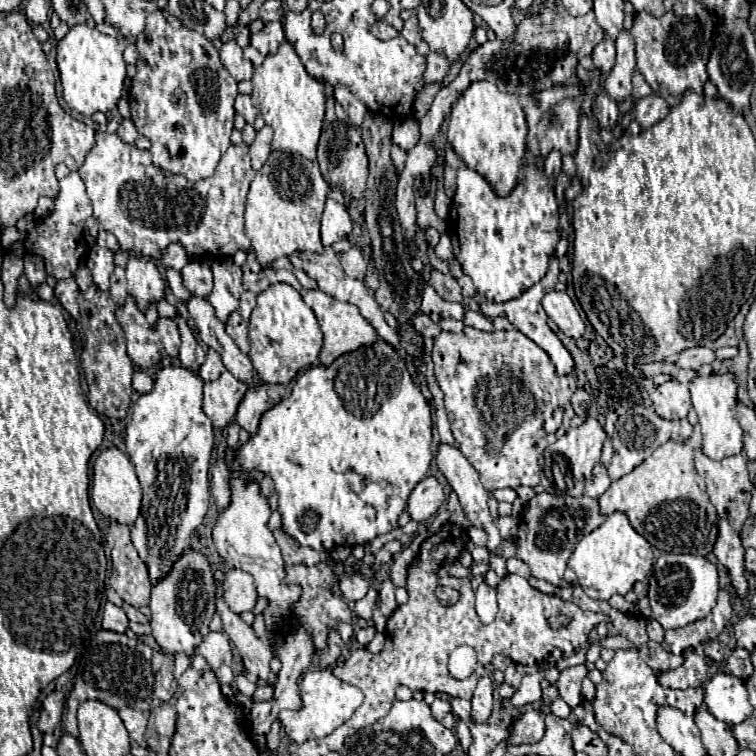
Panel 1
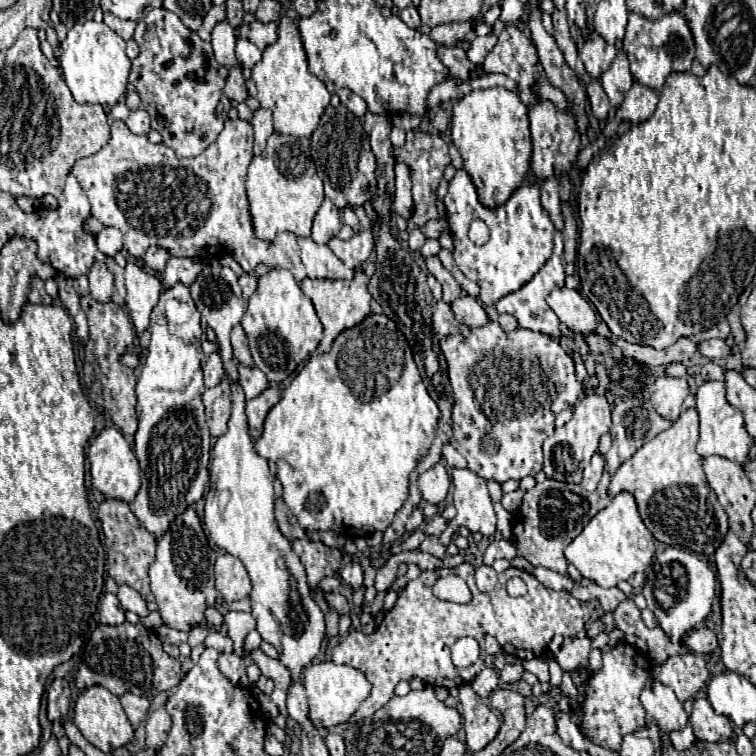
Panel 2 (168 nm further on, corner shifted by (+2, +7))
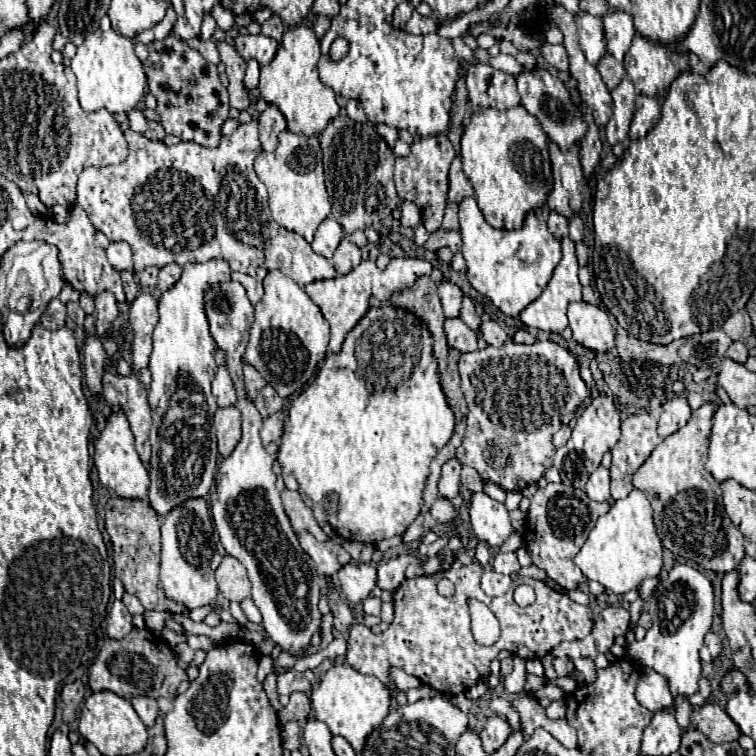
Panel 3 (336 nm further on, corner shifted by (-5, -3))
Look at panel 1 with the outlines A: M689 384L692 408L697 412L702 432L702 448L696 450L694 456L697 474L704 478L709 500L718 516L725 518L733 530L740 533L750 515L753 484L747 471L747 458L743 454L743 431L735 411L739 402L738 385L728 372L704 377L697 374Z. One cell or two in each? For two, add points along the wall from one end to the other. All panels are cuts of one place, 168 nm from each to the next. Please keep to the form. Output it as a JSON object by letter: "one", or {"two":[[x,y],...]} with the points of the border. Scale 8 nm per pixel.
{"A":{"two":[[702,448],[702,451],[712,460],[721,460],[727,456],[742,453]]}}

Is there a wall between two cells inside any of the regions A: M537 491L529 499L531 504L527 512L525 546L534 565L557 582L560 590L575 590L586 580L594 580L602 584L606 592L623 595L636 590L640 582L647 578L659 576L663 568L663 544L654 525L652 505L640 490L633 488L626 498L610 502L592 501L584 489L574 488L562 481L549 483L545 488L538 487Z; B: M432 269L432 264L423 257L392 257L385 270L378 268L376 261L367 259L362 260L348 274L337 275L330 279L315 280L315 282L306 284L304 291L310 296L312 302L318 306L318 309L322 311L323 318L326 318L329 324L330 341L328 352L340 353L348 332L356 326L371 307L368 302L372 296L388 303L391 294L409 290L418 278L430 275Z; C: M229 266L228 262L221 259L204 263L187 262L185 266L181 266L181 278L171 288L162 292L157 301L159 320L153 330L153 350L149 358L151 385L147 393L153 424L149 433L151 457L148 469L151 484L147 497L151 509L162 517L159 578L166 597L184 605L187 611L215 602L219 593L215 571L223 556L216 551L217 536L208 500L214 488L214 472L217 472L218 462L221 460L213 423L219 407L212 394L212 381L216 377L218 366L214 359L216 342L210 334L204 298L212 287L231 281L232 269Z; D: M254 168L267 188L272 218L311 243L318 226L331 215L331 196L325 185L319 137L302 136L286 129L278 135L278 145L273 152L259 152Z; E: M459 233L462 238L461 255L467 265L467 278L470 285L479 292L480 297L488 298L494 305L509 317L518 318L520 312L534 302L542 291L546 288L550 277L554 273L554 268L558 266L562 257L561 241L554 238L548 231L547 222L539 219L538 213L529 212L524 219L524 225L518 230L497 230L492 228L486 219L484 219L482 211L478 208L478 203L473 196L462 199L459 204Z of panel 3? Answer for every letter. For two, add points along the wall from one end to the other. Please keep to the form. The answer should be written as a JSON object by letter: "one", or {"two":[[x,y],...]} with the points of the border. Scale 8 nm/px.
{"A":{"two":[[610,502],[608,509],[597,518],[585,541],[572,558],[573,563],[587,579]]},"B":"one","C":{"two":[[207,498],[200,496],[188,497],[162,518]]},"D":"one","E":"one"}

